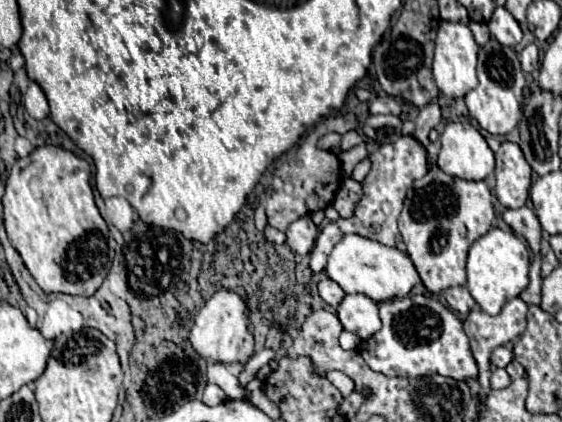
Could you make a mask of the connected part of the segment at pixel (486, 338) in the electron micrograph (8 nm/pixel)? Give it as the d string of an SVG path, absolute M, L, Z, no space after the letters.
M516 297L516 299L508 301L504 305L502 313L496 315L496 317L488 315L488 313L484 313L480 309L474 309L474 311L470 311L470 315L464 320L463 328L465 333L468 333L470 339L472 339L472 351L474 351L474 359L478 363L478 371L480 371L478 373L478 387L480 389L476 393L476 399L474 399L476 405L480 405L480 401L484 401L484 397L488 397L488 393L492 391L490 389L490 375L492 375L492 371L490 371L490 355L492 355L492 349L496 349L498 345L504 345L504 343L516 339L520 333L524 333L524 329L526 329L526 313L528 313L528 305L520 297Z

